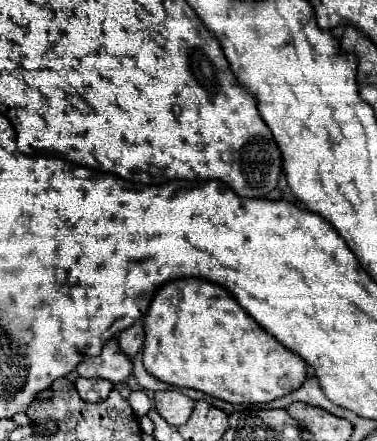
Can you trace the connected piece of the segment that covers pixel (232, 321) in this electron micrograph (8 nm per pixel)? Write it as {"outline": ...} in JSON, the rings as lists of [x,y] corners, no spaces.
{"outline":[[[179,278],[157,288],[149,310],[143,316],[143,328],[143,366],[151,376],[171,386],[195,388],[233,404],[261,404],[293,392],[307,378],[307,364],[297,354],[283,348],[251,316],[247,316],[225,288],[199,278]]]}

